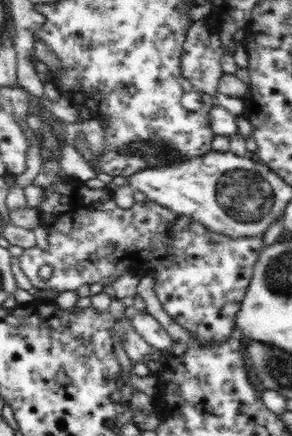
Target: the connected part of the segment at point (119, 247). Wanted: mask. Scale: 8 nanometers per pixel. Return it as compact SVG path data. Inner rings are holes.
M63 171L61 176L62 181L55 188L42 188L47 198L37 207L41 225L48 233L49 248L30 247L24 249L20 257L20 268L37 291L76 292L83 285L112 285L122 273L152 275L155 278L153 289L164 311L176 324L190 332L197 343L212 345L235 337L238 333L235 329L236 315L252 282L253 269L264 251L264 235L232 239L218 232L212 233L191 217L178 215L147 198L146 204L134 201L131 208L124 210L116 204L113 191L108 188L92 190ZM43 265L52 268L50 279L42 279L38 275Z

